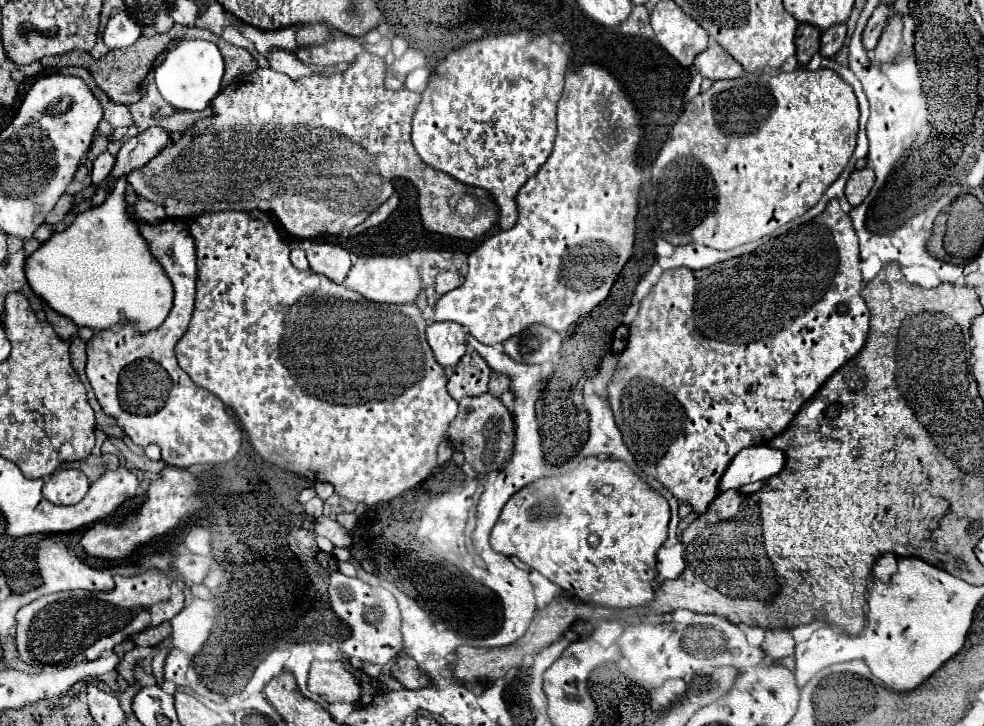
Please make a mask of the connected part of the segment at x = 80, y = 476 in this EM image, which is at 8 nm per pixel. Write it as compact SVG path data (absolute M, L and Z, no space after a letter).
M60 468L44 484L44 498L54 504L78 504L90 488L90 482L82 470Z

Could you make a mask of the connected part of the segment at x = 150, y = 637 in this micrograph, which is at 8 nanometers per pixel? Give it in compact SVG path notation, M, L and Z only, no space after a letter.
M162 622L160 626L154 626L154 628L148 628L148 630L142 630L142 632L134 634L134 636L130 636L130 640L136 646L158 646L170 634L172 634L170 622Z

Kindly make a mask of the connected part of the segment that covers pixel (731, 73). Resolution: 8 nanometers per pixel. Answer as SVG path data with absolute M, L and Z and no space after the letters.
M712 42L708 46L708 50L704 50L702 54L696 56L694 66L702 74L702 78L708 78L712 82L734 80L734 78L742 76L742 66L736 64L732 60L732 56L726 54L726 50L722 50L722 46L718 46L716 42Z

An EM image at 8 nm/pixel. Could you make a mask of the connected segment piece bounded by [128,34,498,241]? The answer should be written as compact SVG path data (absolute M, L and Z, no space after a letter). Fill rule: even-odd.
M336 34L324 44L308 46L304 58L308 64L328 66L346 62L350 66L344 72L316 72L314 76L300 80L264 68L238 76L212 100L210 106L214 114L210 118L196 122L196 126L188 128L178 142L168 144L158 156L128 174L128 184L134 192L146 200L162 204L170 218L190 218L200 212L220 210L272 212L287 232L304 240L316 238L318 234L342 234L356 228L394 194L394 178L406 178L418 188L418 210L428 232L472 241L494 226L496 216L486 212L498 212L498 206L486 190L470 188L422 162L410 140L410 122L420 94L406 90L400 78L386 78L386 62L382 58L366 52L366 48L352 36ZM466 192L482 200L484 214L474 220L464 220L454 212L454 205L460 197L466 196Z

